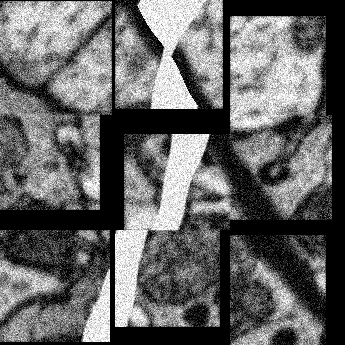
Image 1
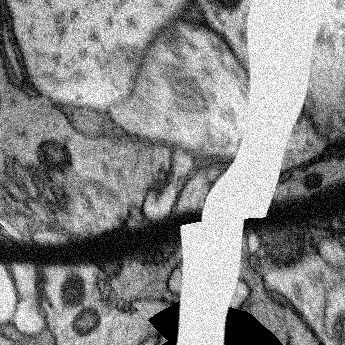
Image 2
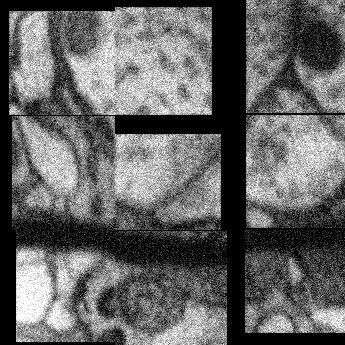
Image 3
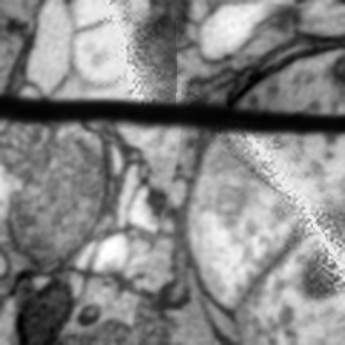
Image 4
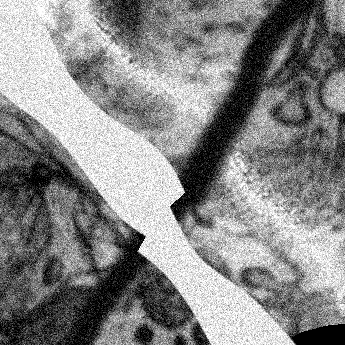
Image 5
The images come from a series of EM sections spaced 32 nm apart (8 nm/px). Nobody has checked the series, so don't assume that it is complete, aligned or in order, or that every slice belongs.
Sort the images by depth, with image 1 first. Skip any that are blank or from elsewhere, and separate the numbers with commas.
1, 2, 3, 4, 5

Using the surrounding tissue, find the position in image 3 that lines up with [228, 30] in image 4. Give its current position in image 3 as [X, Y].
[54, 160]

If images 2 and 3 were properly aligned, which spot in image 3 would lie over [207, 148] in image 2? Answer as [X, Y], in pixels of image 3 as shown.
[280, 204]

